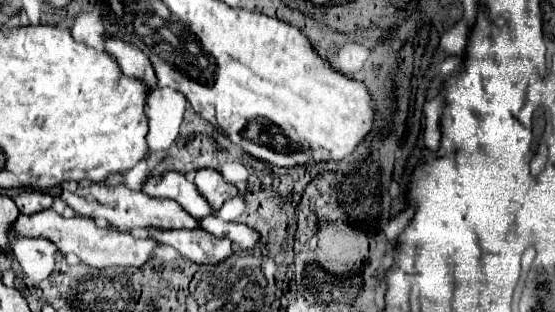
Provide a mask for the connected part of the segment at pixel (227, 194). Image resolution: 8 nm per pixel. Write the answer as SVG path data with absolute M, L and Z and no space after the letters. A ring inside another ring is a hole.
M199 169L195 175L195 185L197 185L197 191L207 199L213 211L219 211L225 201L237 195L237 187L229 185L215 169Z

